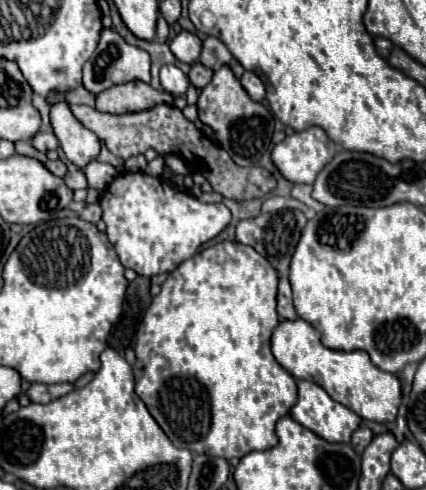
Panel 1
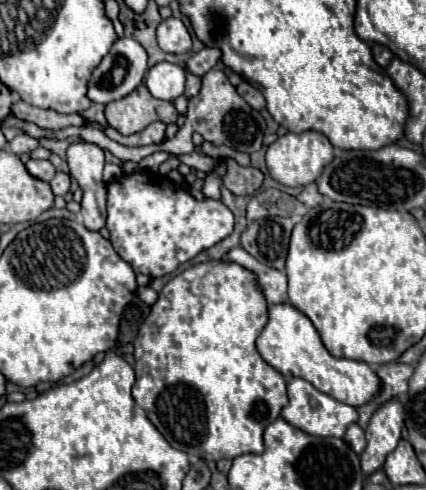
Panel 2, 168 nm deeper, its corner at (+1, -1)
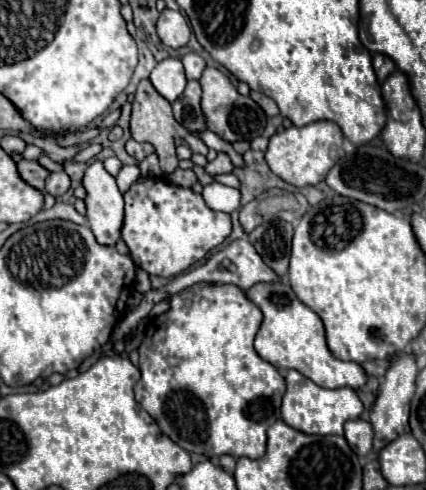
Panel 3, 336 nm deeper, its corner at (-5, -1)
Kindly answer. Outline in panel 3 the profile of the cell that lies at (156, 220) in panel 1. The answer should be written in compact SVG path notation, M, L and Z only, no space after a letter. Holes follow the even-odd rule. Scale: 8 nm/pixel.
M141 177L123 193L125 219L121 239L129 247L131 259L149 275L177 277L193 263L219 247L231 233L231 215L213 211L199 193L175 187L165 179Z

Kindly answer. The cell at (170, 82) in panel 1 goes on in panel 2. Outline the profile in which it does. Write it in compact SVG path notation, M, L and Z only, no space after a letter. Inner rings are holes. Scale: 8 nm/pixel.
M169 61L155 63L147 71L145 85L153 97L173 101L185 91L185 69Z

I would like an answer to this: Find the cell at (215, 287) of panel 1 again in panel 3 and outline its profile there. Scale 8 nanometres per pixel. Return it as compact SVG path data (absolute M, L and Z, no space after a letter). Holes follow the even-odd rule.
M195 283L187 289L183 289L179 295L173 295L169 299L169 311L165 311L163 315L153 319L153 325L149 327L149 333L145 335L145 341L139 347L139 369L141 369L141 379L135 385L135 401L155 419L155 423L159 425L159 429L171 439L175 441L179 447L183 447L189 453L199 453L205 455L209 459L221 457L221 455L231 455L235 459L239 457L251 457L251 459L259 459L265 455L265 447L267 447L267 429L281 419L281 399L285 395L285 379L283 375L267 361L263 361L255 347L255 335L261 327L263 321L263 313L259 311L259 307L255 303L251 303L251 299L247 297L247 293L241 287L235 285L223 285L223 283Z

